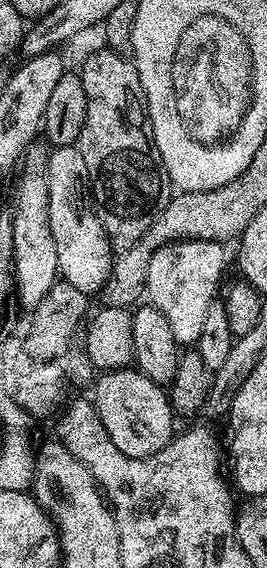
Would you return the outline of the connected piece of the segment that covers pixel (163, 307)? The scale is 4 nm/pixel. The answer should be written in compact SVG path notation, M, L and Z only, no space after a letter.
M171 241L149 259L146 300L169 319L173 339L191 347L201 339L201 330L209 307L220 296L219 280L227 269L227 253L217 241Z

